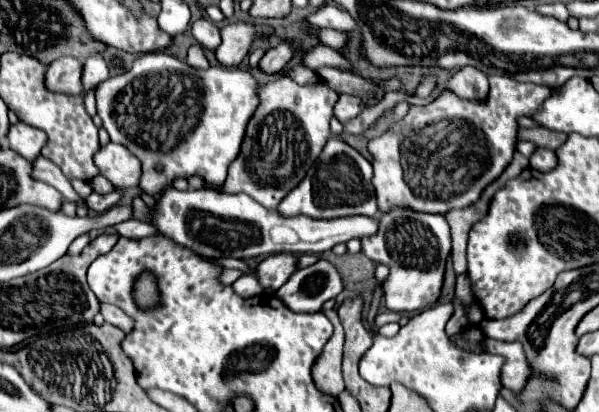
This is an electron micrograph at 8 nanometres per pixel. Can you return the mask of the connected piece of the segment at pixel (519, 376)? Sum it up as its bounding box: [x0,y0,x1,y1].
[484,337,532,391]

